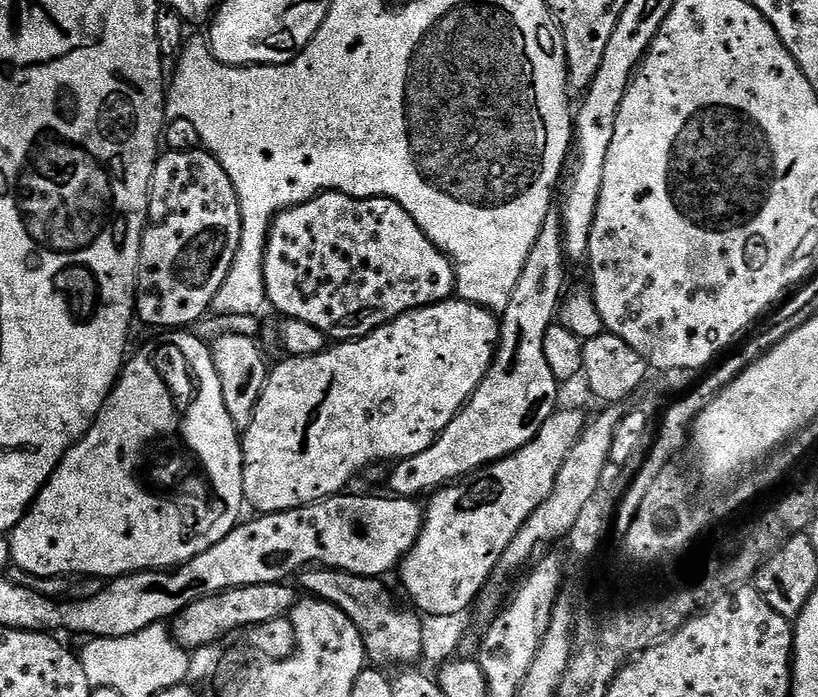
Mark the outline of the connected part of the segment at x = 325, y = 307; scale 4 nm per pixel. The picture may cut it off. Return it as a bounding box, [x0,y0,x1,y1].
[264,192,456,342]

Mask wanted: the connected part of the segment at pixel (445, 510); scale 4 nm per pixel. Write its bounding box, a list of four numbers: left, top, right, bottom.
[398,408,586,618]

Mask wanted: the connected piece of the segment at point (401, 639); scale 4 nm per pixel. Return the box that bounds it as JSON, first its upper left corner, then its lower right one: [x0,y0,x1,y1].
[299,566,422,666]

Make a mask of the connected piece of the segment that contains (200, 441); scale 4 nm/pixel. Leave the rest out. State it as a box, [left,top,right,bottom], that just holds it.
[167,330,244,526]

